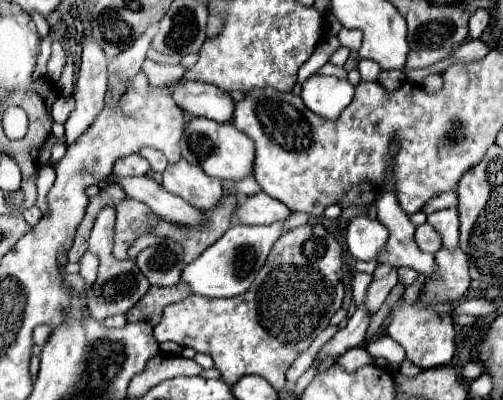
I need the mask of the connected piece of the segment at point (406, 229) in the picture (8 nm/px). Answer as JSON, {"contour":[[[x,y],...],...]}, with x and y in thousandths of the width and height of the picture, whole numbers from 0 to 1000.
{"contour":[[[771,413],[767,453],[763,453],[763,463],[755,468],[748,513],[751,513],[751,553],[755,553],[755,558],[771,573],[771,583],[775,583],[771,613],[763,613],[763,633],[755,633],[751,658],[767,658],[767,663],[779,663],[779,668],[819,668],[823,678],[843,683],[847,693],[863,693],[863,683],[867,683],[863,638],[835,628],[831,613],[827,613],[827,603],[823,603],[823,573],[827,573],[827,568],[823,568],[823,558],[815,553],[815,543],[795,523],[795,508],[791,508],[791,498],[787,498],[783,463],[779,463],[779,423],[775,423],[775,413]]]}

